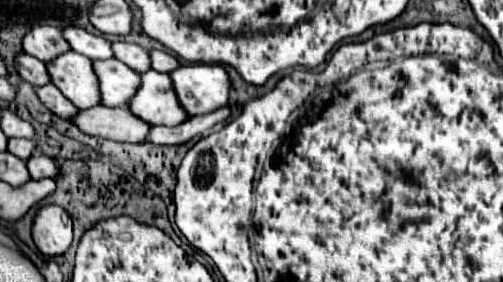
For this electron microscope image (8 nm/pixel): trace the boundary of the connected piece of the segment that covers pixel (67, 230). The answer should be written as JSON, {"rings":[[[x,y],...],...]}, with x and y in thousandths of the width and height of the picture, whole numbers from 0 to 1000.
{"rings":[[[117,727],[82,734],[70,755],[62,833],[85,904],[125,904],[145,855],[145,812],[133,748],[125,748]]]}

